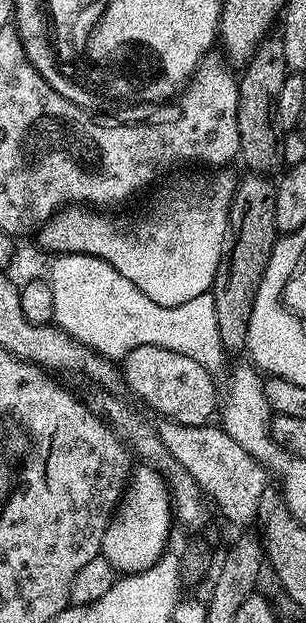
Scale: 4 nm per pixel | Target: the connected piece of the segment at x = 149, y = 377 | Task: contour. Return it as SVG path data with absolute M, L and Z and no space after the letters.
M138 346L121 360L121 378L145 405L156 410L159 418L168 418L186 426L205 426L217 414L216 379L197 360L181 356L160 346Z

